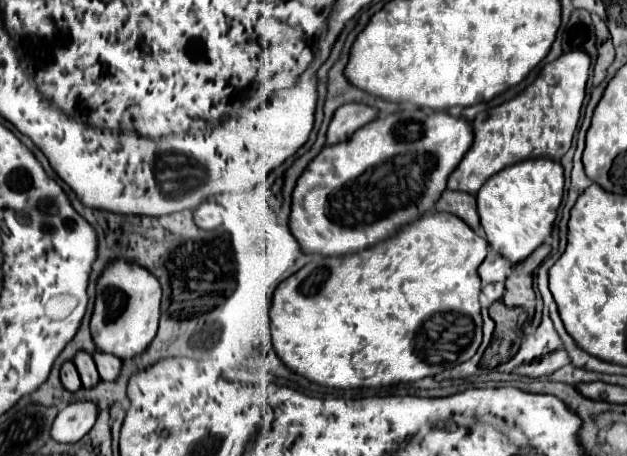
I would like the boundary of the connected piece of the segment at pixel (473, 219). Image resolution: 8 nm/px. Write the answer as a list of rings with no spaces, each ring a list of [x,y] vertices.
[[[445,190],[435,206],[439,212],[449,212],[459,216],[463,222],[467,222],[479,236],[485,236],[481,224],[479,224],[479,214],[477,214],[477,202],[473,194],[467,192],[453,192]]]

